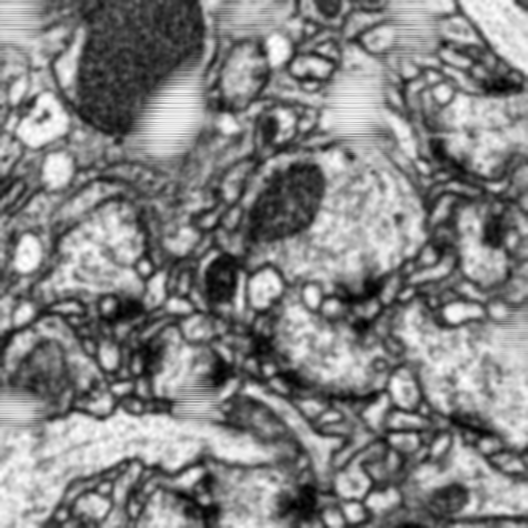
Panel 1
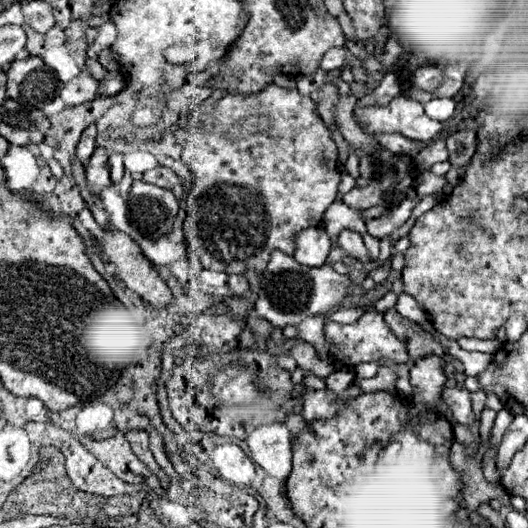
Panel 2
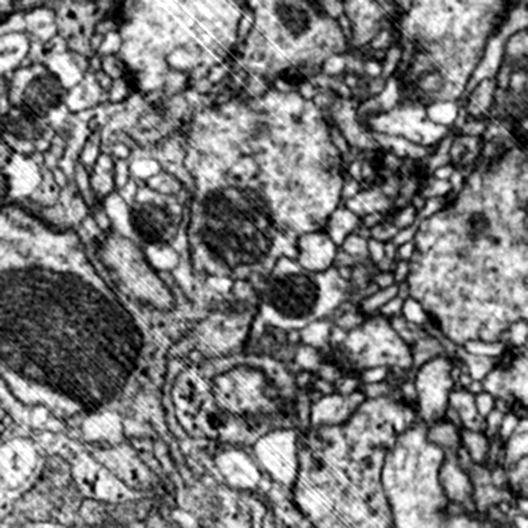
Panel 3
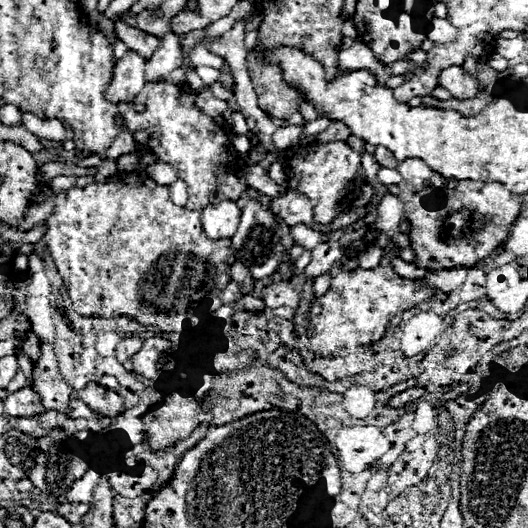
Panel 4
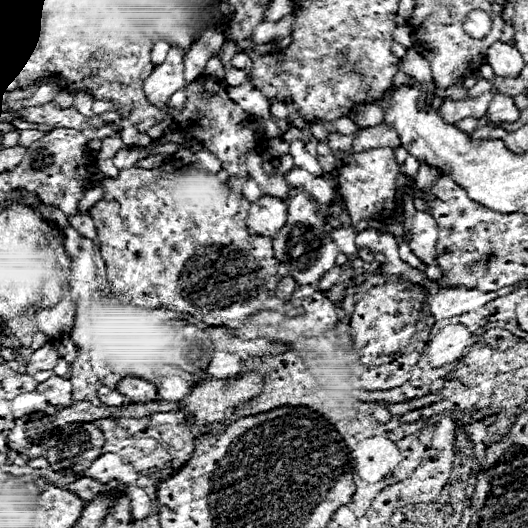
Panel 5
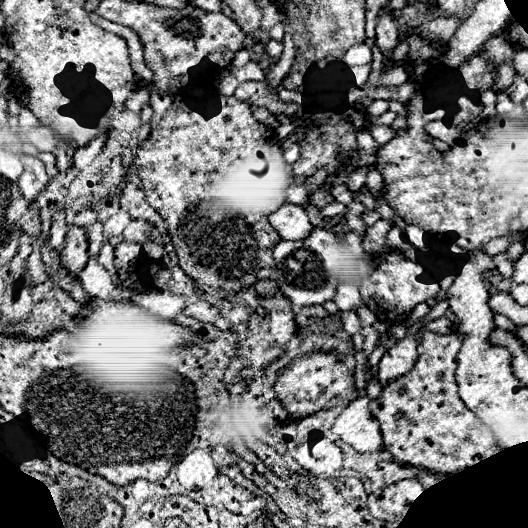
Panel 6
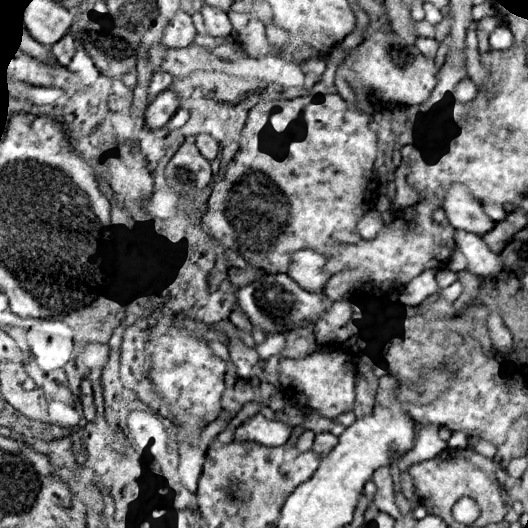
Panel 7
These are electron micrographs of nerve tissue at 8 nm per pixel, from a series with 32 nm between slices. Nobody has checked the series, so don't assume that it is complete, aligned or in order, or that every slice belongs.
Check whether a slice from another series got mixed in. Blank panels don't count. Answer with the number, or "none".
none

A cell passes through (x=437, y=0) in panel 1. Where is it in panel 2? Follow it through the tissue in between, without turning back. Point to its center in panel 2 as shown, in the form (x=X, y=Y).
(x=39, y=14)

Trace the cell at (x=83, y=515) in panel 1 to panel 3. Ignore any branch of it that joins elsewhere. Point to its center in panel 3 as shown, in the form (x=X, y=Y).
(x=477, y=443)

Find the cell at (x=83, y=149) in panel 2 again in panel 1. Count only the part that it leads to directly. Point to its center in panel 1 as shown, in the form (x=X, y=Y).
(x=330, y=51)

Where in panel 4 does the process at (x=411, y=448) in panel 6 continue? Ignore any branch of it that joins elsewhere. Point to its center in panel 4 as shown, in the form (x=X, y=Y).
(x=494, y=209)

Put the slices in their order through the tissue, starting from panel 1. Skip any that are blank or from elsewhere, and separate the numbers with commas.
1, 4, 7, 5, 6, 3, 2

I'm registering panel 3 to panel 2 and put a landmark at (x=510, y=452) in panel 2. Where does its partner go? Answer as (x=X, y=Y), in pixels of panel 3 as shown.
(x=517, y=455)

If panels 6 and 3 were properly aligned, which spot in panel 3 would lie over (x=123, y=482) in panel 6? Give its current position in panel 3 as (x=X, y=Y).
(x=26, y=398)

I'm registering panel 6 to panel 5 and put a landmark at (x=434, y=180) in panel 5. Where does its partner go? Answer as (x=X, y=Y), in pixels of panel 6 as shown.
(x=445, y=336)

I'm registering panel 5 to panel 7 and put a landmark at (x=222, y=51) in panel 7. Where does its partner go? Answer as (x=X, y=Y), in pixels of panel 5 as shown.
(x=72, y=347)

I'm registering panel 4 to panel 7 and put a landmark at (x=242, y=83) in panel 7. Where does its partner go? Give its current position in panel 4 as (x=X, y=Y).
(x=59, y=329)

